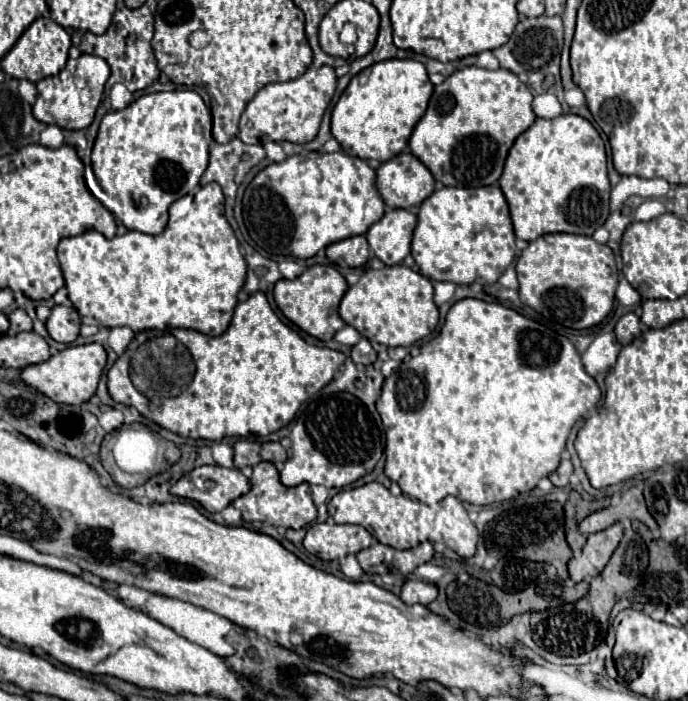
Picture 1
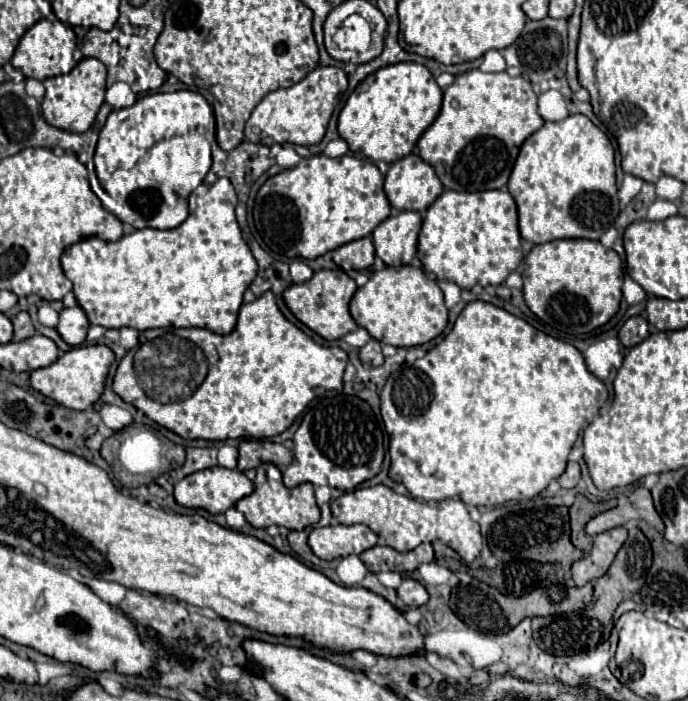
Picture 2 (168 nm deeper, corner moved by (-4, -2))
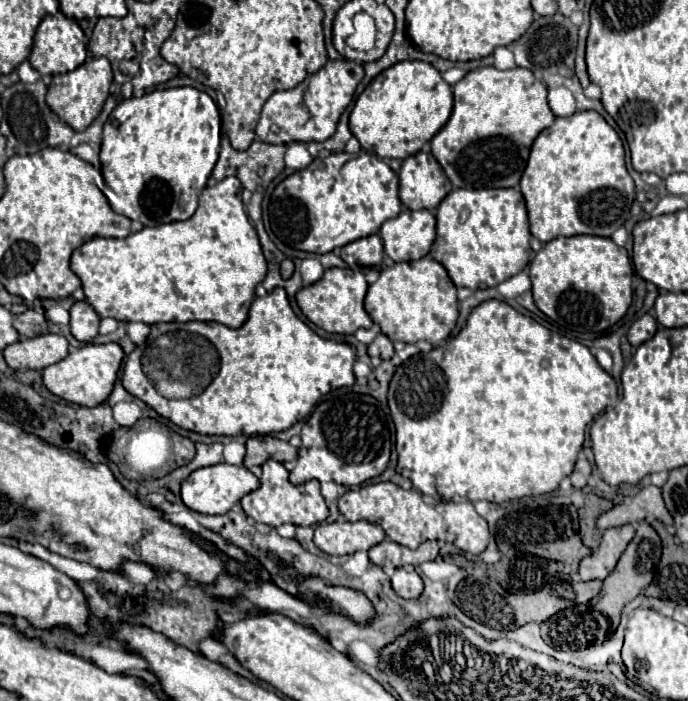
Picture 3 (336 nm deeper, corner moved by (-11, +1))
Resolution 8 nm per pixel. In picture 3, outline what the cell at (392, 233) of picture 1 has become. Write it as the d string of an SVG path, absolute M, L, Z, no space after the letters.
M404 210L380 228L384 252L394 262L424 258L436 238L436 220L430 210Z

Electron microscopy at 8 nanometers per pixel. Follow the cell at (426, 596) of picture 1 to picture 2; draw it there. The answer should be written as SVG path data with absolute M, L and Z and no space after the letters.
M411 577L401 581L401 585L397 589L397 597L409 607L421 607L429 601L427 589L417 579L411 579Z

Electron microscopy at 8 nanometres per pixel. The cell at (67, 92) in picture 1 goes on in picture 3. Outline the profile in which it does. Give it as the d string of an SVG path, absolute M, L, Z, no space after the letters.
M90 56L76 70L66 72L66 74L58 74L58 76L52 78L52 84L48 86L46 102L52 108L52 112L56 112L60 116L60 120L64 120L68 126L72 126L74 130L84 130L102 112L104 102L110 96L110 92L108 92L110 84L112 84L110 62L106 58Z

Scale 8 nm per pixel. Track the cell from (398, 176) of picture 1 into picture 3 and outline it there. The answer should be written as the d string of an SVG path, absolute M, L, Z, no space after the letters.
M430 152L408 156L400 170L400 200L410 210L434 210L452 190L450 180Z

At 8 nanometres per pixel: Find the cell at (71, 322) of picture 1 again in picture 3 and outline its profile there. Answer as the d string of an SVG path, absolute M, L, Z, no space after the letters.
M74 302L70 308L70 330L80 342L90 342L98 334L100 316L88 302Z

